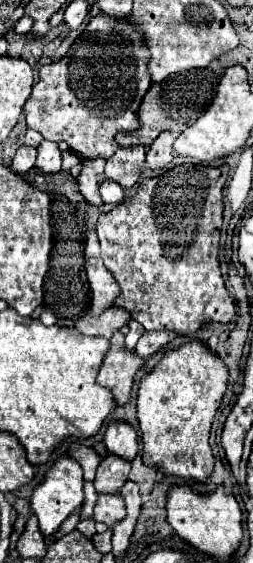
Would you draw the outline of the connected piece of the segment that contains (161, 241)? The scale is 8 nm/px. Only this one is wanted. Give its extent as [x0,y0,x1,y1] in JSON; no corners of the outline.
[97,165,235,333]

